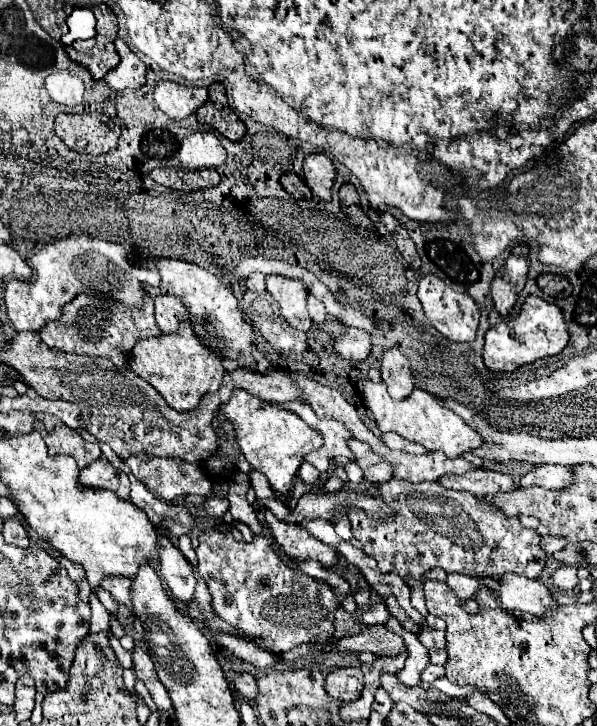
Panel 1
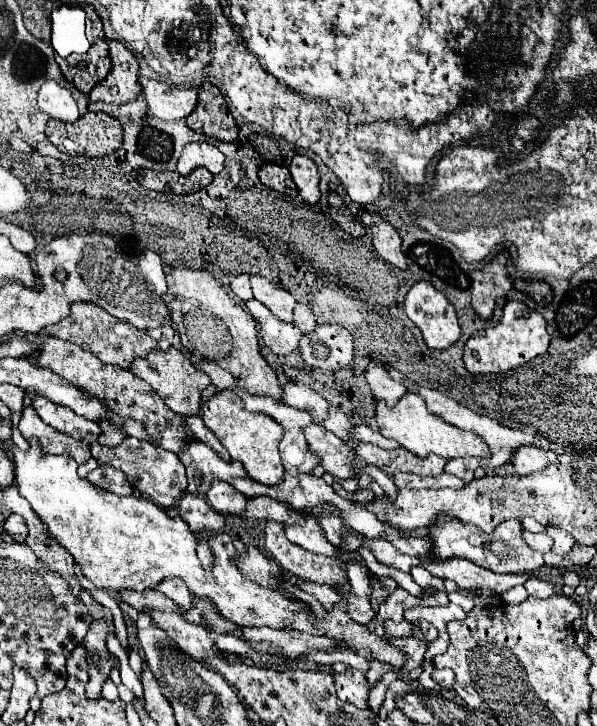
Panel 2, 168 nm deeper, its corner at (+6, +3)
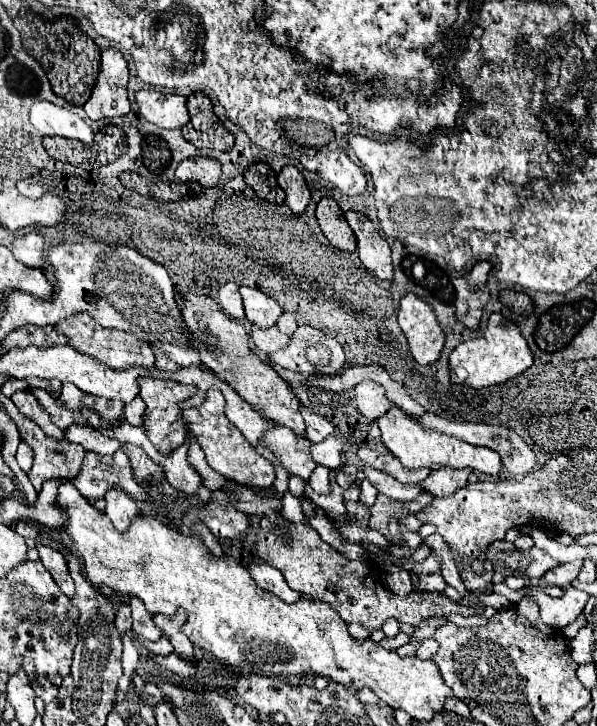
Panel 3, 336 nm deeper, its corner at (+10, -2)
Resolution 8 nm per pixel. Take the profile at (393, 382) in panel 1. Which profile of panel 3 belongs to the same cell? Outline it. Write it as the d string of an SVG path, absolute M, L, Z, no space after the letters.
M362 382L354 388L358 412L368 420L374 422L376 418L384 416L390 410L390 402L384 396L384 390L376 386L376 382Z

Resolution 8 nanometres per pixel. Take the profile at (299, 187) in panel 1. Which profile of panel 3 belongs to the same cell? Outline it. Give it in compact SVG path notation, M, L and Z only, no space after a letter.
M264 162L252 164L244 170L246 184L262 198L262 202L284 202L284 194L276 184L276 174Z

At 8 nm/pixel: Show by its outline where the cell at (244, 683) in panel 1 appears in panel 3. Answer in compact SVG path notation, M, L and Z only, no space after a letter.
M130 598L130 606L132 606L132 630L148 640L160 640L162 632L156 628L156 624L152 622L152 616L148 614L148 610L142 606L140 598Z

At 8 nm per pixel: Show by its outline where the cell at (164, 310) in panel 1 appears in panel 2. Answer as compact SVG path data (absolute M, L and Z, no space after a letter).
M166 319L160 327L150 329L148 333L150 333L150 337L154 337L154 339L158 341L158 349L162 349L162 351L170 349L172 345L174 345L174 347L182 347L182 343L180 343L180 335L178 335L178 331L174 329L172 321L168 321L168 319Z

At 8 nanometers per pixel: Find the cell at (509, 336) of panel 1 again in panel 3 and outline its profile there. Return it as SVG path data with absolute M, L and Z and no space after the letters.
M492 314L488 318L484 336L458 344L450 354L448 366L450 366L452 384L466 384L470 388L488 388L492 384L508 382L510 378L522 374L526 368L530 368L532 354L530 354L530 348L528 348L524 336L520 334L518 326L512 322L506 322L500 314Z

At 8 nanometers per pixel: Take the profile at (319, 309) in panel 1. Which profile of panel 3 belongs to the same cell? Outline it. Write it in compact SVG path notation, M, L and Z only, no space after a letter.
M282 314L280 318L278 318L278 322L276 322L276 328L280 330L280 332L284 332L284 334L294 334L294 330L298 328L298 324L296 324L296 318L294 318L294 314Z

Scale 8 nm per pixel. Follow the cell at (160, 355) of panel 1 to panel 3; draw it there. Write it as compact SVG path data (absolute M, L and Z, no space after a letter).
M140 378L140 398L146 404L144 410L144 430L150 438L150 442L158 448L162 456L170 456L174 448L178 448L184 442L186 436L186 422L182 422L182 410L178 402L190 398L194 394L194 386L184 386L172 380L152 380L152 378Z

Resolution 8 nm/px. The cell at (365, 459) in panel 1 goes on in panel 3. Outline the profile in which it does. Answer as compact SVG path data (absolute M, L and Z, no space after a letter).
M274 426L266 430L260 438L260 444L272 450L272 454L288 474L296 474L302 480L308 480L312 470L316 468L314 462L310 462L308 454L312 442L308 438L294 436L294 432L286 426Z

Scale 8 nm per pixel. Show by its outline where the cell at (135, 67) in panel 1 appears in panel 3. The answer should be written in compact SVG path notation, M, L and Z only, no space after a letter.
M116 48L102 50L100 72L92 88L90 100L84 110L90 120L104 120L114 116L124 116L130 112L130 100L126 92L128 84L128 64Z

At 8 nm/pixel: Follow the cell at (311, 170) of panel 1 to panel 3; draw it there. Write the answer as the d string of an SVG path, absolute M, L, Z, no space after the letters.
M294 166L282 168L282 172L276 176L278 186L286 192L286 204L294 214L302 214L310 202L310 190L306 186L306 180L302 172Z

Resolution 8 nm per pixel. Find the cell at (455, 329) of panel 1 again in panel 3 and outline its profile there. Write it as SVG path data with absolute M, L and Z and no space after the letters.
M414 294L404 296L400 302L398 324L404 326L404 336L414 360L422 366L434 364L444 348L444 334L430 306Z

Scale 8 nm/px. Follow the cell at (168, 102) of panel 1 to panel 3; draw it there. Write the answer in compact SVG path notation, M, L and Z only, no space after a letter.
M140 90L136 92L136 102L140 114L160 126L160 128L182 128L188 122L186 98L178 94L164 94L156 90Z

